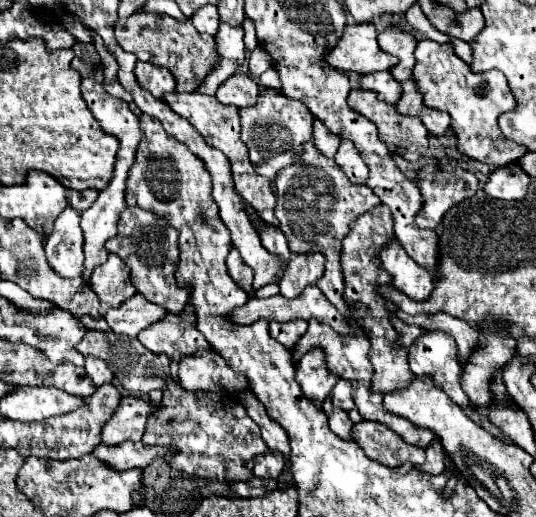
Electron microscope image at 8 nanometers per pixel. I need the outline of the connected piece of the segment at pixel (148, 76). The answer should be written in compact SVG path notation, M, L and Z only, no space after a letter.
M137 62L135 76L139 86L143 90L149 90L159 100L163 100L167 92L175 92L175 78L167 68L157 68L147 62Z

